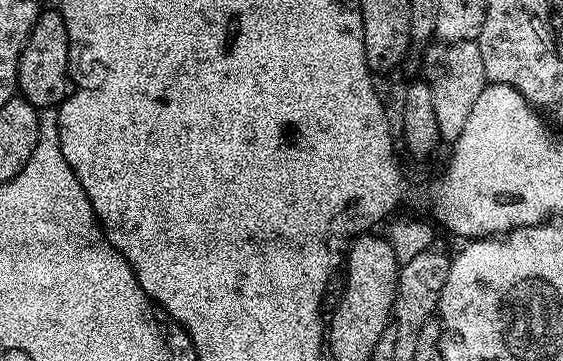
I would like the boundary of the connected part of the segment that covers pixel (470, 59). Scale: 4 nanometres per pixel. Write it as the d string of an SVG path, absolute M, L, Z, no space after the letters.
M458 40L452 44L435 42L427 50L427 57L423 60L427 67L425 79L433 94L433 111L437 117L439 139L443 142L454 142L461 138L461 130L465 130L465 121L469 119L473 105L477 103L481 90L488 86L485 62L481 62L481 50L473 40Z

